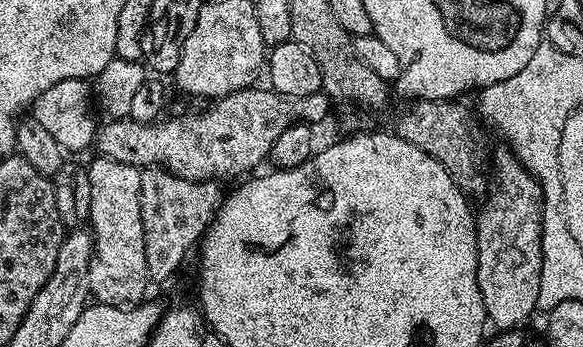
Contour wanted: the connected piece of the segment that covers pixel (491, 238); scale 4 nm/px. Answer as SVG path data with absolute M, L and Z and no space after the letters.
M503 146L503 149L495 156L495 176L499 179L499 185L492 187L486 193L485 199L482 201L483 209L478 209L475 216L475 237L477 238L477 286L481 290L481 298L483 305L487 311L488 321L493 325L496 324L496 329L499 330L515 330L523 324L531 316L531 311L536 311L539 308L539 291L541 290L541 226L543 225L543 191L537 181L527 172L527 167L515 157L514 152L510 147Z

